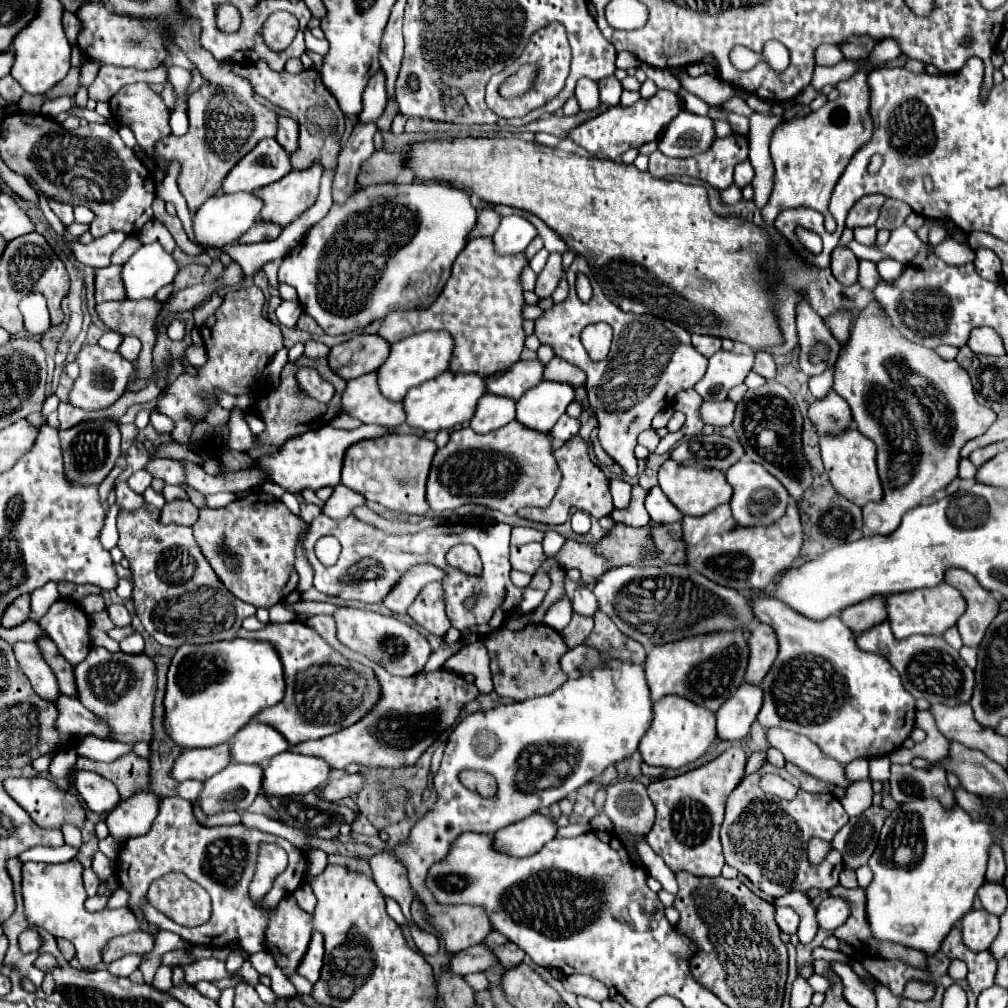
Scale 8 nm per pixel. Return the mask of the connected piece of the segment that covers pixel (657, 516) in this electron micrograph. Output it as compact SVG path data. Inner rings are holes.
M653 486L649 492L647 492L647 498L645 498L645 508L649 512L649 516L655 520L655 522L675 522L675 520L681 520L681 512L667 500L667 496L663 494L663 490L659 486Z

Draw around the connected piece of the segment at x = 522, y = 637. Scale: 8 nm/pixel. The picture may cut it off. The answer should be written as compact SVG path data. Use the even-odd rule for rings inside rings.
M529 624L529 626L525 626L517 632L509 630L509 628L501 628L501 630L495 630L491 636L487 636L483 644L485 644L485 648L491 656L491 674L493 674L495 692L499 696L507 696L507 698L513 698L515 702L519 702L519 700L527 700L527 698L533 698L533 696L549 694L549 692L557 690L567 680L567 676L559 668L559 658L569 648L567 648L565 640L561 638L561 634L547 624L537 624L537 626ZM537 628L541 630L539 632L541 636L537 634ZM507 654L513 654L513 658L525 658L527 668L523 670L523 674L515 674L513 670L503 666L503 662L507 660Z

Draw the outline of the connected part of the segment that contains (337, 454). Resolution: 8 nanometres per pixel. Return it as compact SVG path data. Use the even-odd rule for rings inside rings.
M363 424L355 430L337 430L331 426L317 428L315 432L305 432L303 436L293 436L293 440L287 440L287 444L279 446L275 452L269 452L261 458L255 460L253 466L261 468L271 482L281 486L283 490L291 494L301 494L303 490L313 490L317 492L323 486L337 486L341 480L341 466L343 466L343 454L347 446L353 442L359 442L363 438L375 438L389 432L387 428L379 428L375 424Z

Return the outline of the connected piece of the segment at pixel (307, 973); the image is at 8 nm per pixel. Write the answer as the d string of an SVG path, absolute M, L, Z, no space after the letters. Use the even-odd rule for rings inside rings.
M313 932L313 938L311 938L311 944L297 968L297 974L305 976L309 982L317 982L319 978L319 970L323 966L323 936L319 932Z

